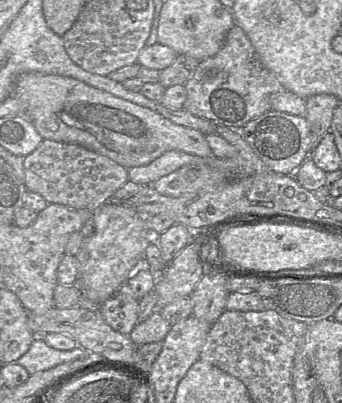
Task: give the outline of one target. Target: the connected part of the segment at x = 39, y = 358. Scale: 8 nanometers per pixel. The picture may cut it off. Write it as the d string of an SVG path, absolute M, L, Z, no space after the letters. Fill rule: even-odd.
M42 337L33 339L29 349L16 360L16 364L25 367L30 375L50 369L58 364L73 361L85 353L90 353L77 346L71 350L58 350L45 343Z

